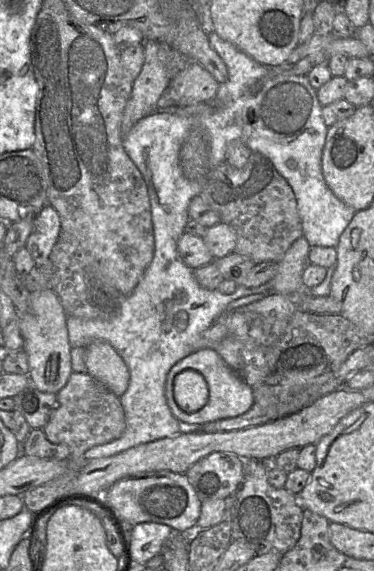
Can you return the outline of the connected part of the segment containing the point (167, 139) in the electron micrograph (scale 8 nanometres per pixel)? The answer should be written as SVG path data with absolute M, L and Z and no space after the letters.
M215 31L208 34L208 41L224 61L228 71L227 80L220 83L213 99L213 110L192 116L155 110L139 120L123 136L125 152L142 174L148 190L154 231L154 255L151 263L132 293L123 298L118 313L111 319L83 319L70 315L66 319L72 348L86 348L94 341L105 341L122 357L130 373L129 386L119 397L125 412L125 432L112 442L87 450L86 460L111 457L140 444L174 438L185 432L185 427L173 416L165 396L166 377L170 369L178 361L197 351L197 340L200 335L222 313L233 312L240 307L262 300L267 295L259 293L250 297L258 293L258 288L248 288L243 285L239 285L231 294L223 294L217 289L207 290L198 284L194 270L183 262L177 250L177 242L189 221L190 201L200 194L208 175L220 163L226 161L226 149L231 141L241 140L252 152L259 152L269 158L278 173L289 183L297 201L303 236L311 247L336 248L341 235L356 213L353 208L335 196L323 177L322 154L328 127L322 117L322 105L318 100L317 90L311 86L307 76L270 75L273 66L265 66L255 61L235 45L222 39Z

